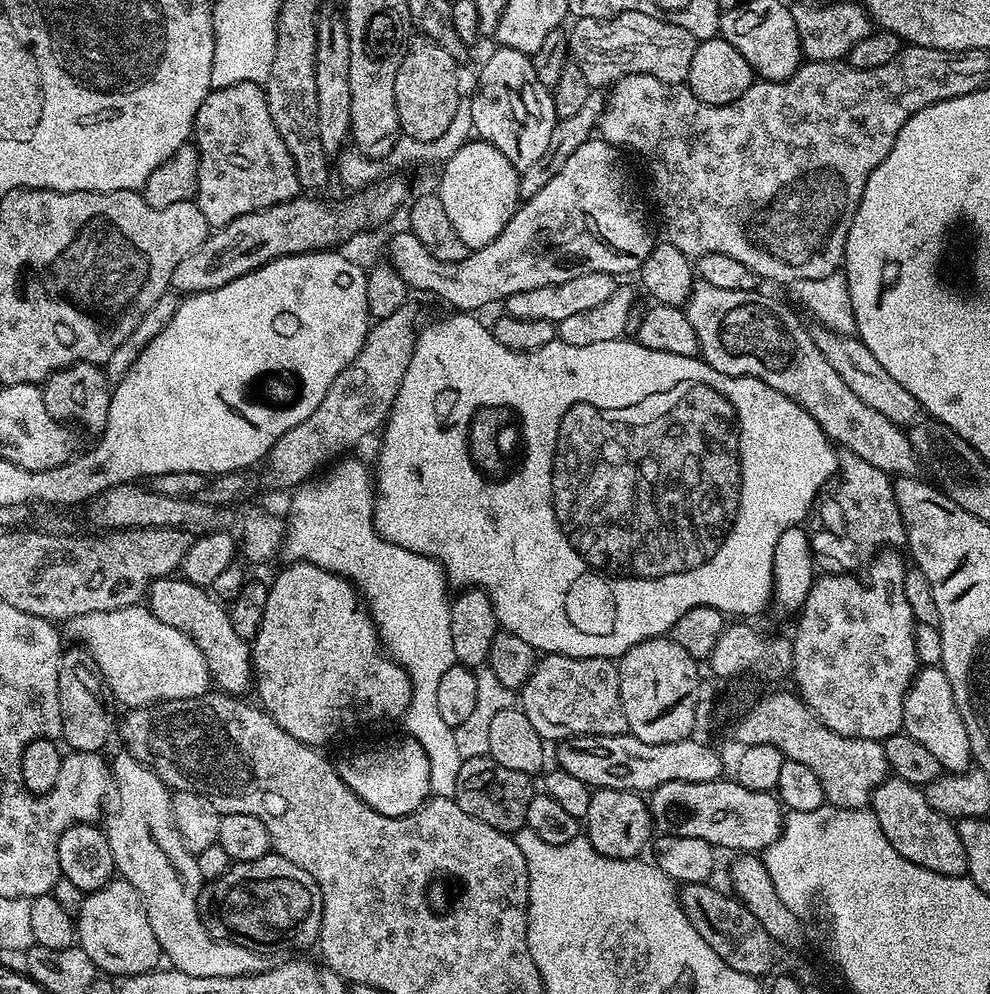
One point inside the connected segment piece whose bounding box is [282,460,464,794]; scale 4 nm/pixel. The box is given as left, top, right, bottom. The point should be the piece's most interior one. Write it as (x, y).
(329, 524)

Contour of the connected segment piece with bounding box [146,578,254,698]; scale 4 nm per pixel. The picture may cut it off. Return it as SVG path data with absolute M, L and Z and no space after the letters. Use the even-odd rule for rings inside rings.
M165 578L155 580L146 593L146 607L166 626L182 630L202 650L206 658L208 673L212 675L212 684L221 692L237 698L245 695L244 691L253 687L252 649L247 639L236 633L236 624L228 617L223 603L212 595L207 587L192 584L185 578ZM178 579L178 580L176 580ZM148 600L148 601L147 601Z

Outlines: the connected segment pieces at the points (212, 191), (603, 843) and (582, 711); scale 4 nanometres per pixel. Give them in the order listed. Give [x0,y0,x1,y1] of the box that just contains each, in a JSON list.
[[194,82,301,229],[582,789,654,860],[518,652,628,742]]

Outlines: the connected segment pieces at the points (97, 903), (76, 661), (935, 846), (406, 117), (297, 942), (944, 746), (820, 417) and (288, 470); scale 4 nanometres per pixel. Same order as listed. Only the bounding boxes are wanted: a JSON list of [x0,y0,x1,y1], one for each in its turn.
[[74,878,162,978],[58,646,118,754],[870,778,967,876],[394,39,462,144],[198,854,322,953],[903,666,973,773],[686,282,917,476],[263,306,418,489]]

